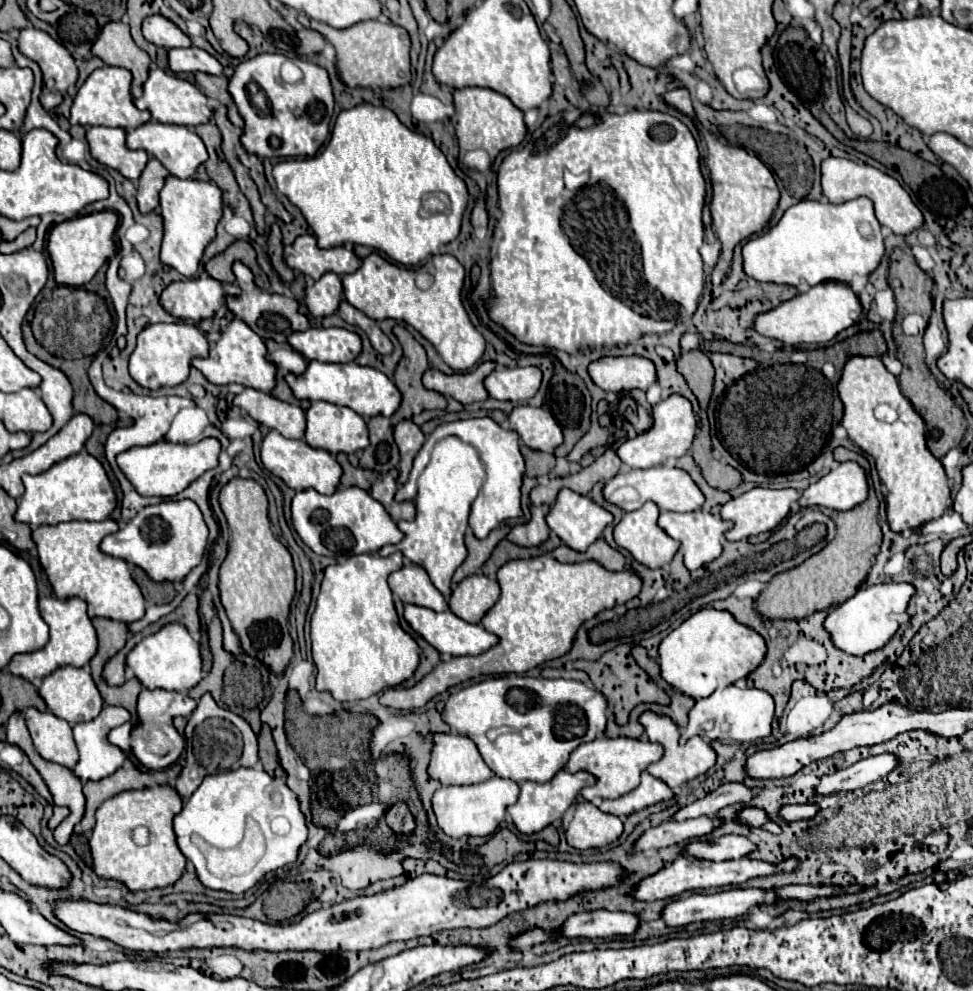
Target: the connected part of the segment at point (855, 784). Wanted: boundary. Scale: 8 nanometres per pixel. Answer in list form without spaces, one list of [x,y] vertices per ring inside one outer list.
[[[880,754],[880,756],[870,756],[864,758],[850,768],[836,770],[830,776],[822,776],[820,784],[816,786],[818,796],[826,796],[832,792],[844,792],[844,790],[858,790],[868,786],[870,782],[878,780],[880,776],[888,774],[892,768],[896,768],[898,760],[892,754]]]

